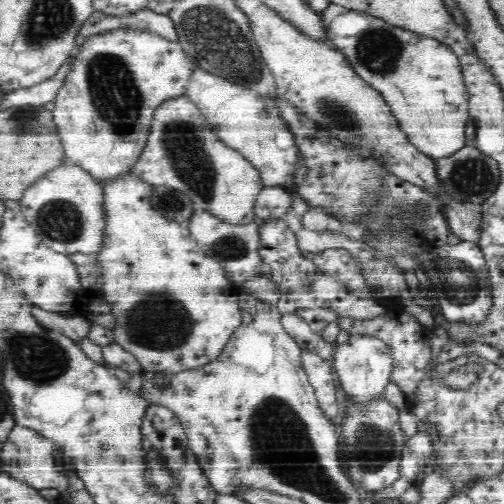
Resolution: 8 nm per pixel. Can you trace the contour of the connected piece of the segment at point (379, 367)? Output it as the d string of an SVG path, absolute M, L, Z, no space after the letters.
M352 334L345 343L338 345L336 352L333 356L334 366L346 395L362 403L381 397L386 384L391 381L393 351L389 345L376 335Z

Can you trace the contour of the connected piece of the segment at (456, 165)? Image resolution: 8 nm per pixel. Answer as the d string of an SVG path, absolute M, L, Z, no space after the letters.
M467 143L450 156L434 159L434 169L436 169L438 182L433 190L444 193L448 199L460 204L472 203L481 206L497 191L501 183L498 161L480 152L474 145L469 146Z

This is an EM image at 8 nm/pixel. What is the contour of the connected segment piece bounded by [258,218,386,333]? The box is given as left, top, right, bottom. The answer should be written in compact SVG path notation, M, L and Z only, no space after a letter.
M283 219L262 220L258 228L258 255L261 263L271 265L270 278L279 287L281 293L281 298L276 304L281 313L299 315L316 333L321 333L331 322L340 322L344 318L368 321L386 316L385 301L358 297L330 276L316 277L311 262L307 262L301 256L295 232L288 228Z

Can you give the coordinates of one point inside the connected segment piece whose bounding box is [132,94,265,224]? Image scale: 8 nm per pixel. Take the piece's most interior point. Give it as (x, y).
(182, 152)

